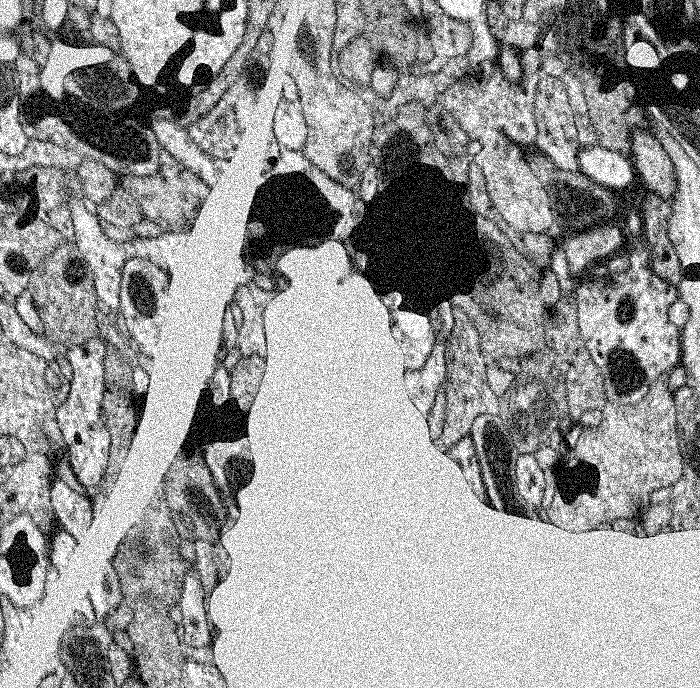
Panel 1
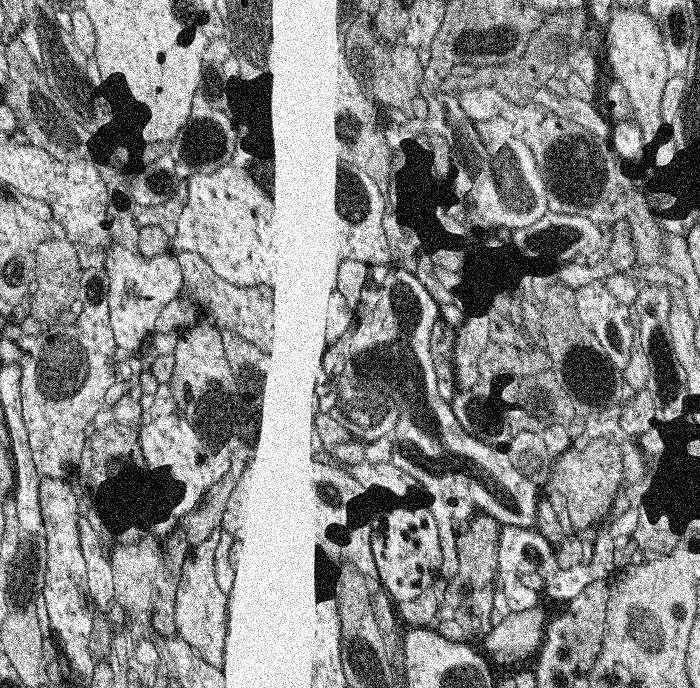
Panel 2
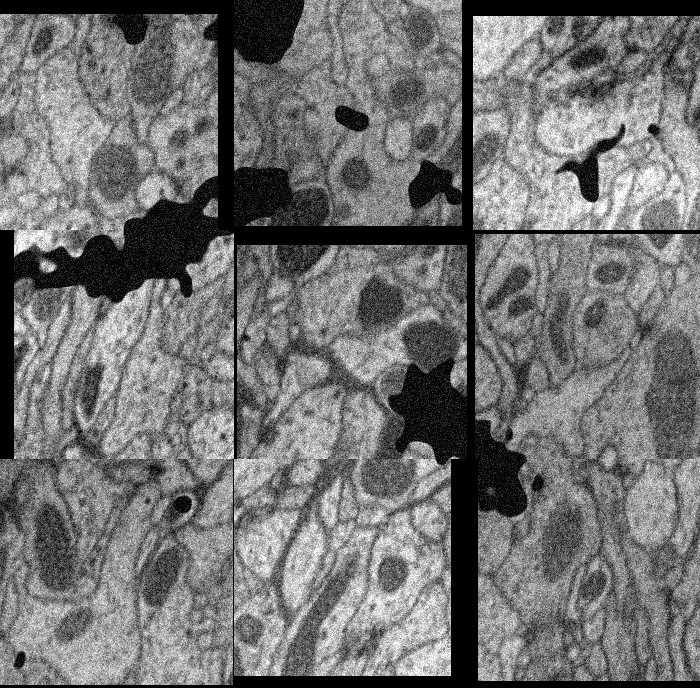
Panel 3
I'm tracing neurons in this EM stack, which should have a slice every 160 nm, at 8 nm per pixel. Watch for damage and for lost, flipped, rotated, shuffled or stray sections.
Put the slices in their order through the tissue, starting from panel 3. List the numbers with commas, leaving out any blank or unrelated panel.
3, 1, 2

